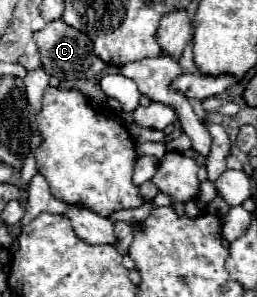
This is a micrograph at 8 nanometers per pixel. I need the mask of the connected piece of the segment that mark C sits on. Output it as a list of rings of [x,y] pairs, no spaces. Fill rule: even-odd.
[[[62,19],[50,21],[42,31],[38,31],[34,35],[34,41],[36,41],[38,49],[40,49],[42,67],[46,69],[46,73],[50,73],[54,77],[60,77],[60,79],[86,77],[86,79],[92,79],[106,67],[106,63],[94,53],[92,41],[86,37],[86,33],[66,25]]]

